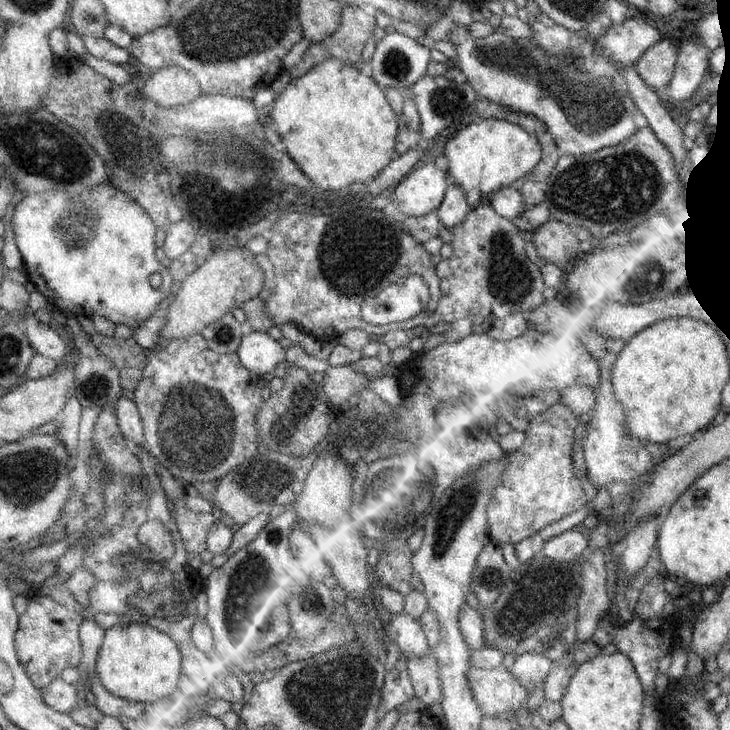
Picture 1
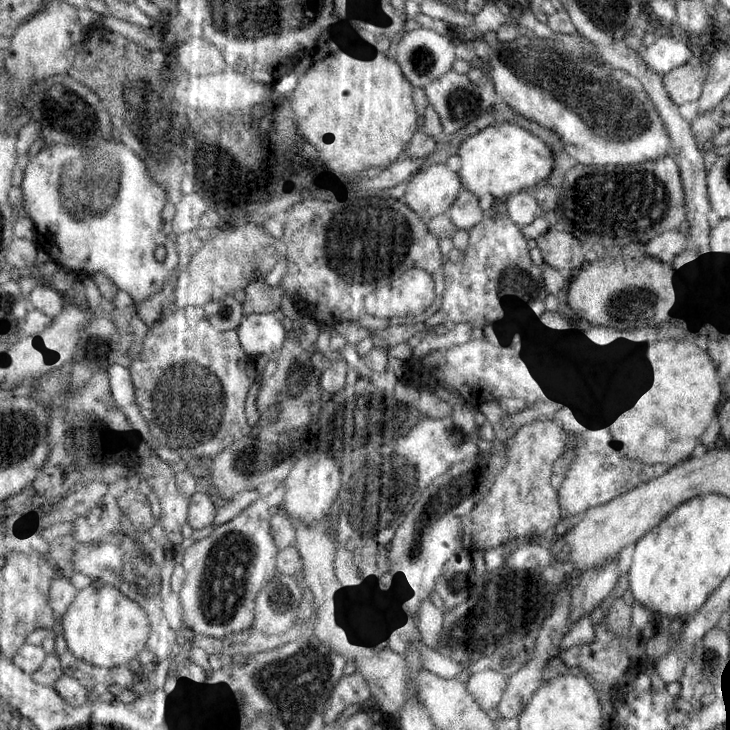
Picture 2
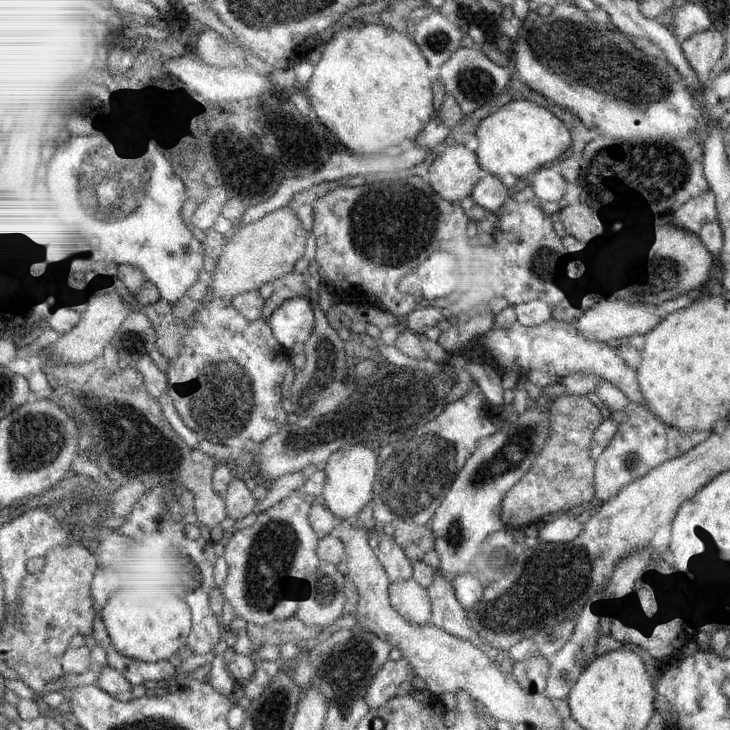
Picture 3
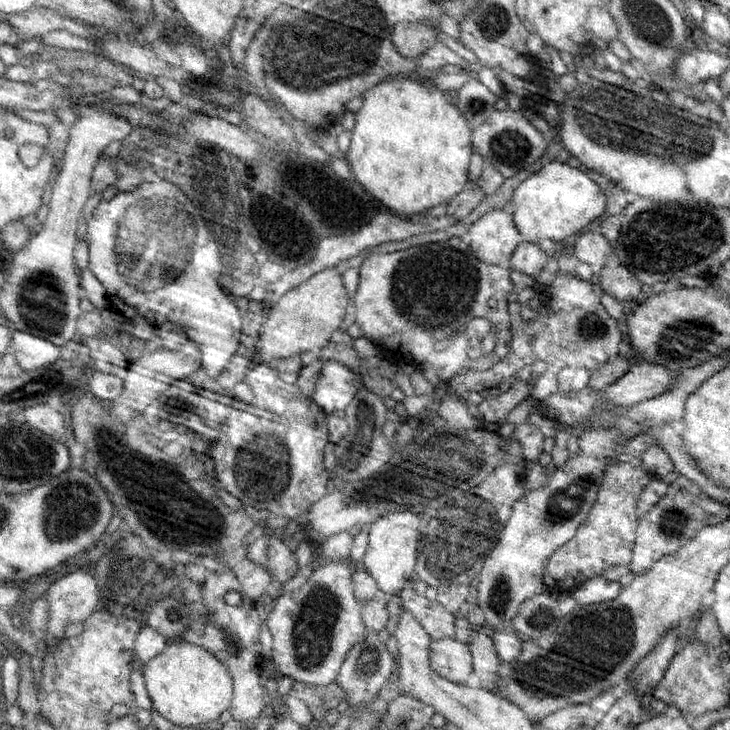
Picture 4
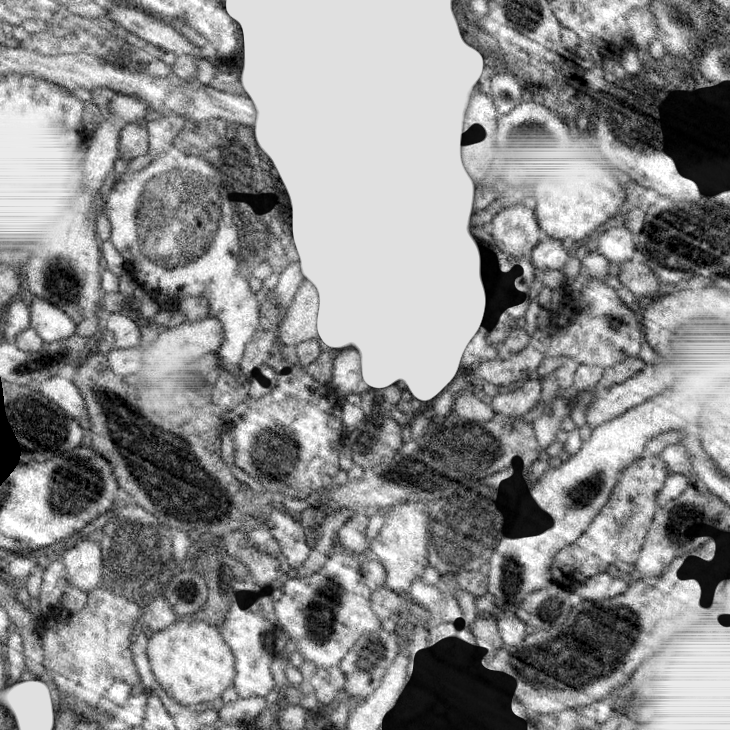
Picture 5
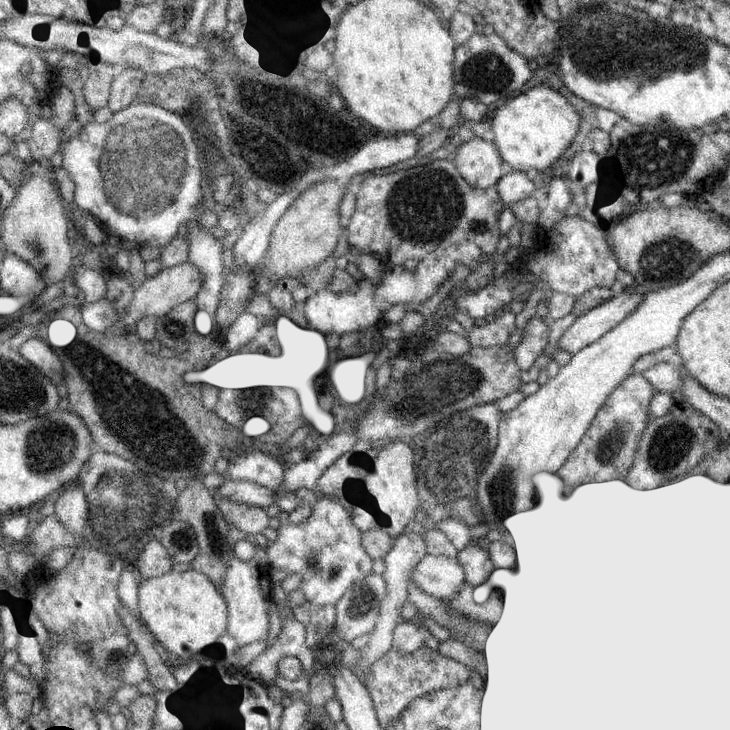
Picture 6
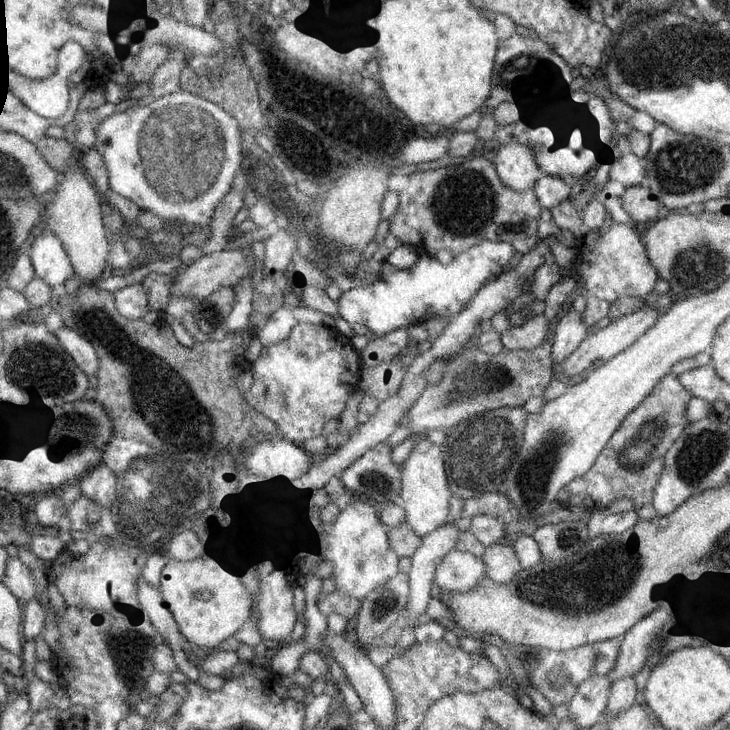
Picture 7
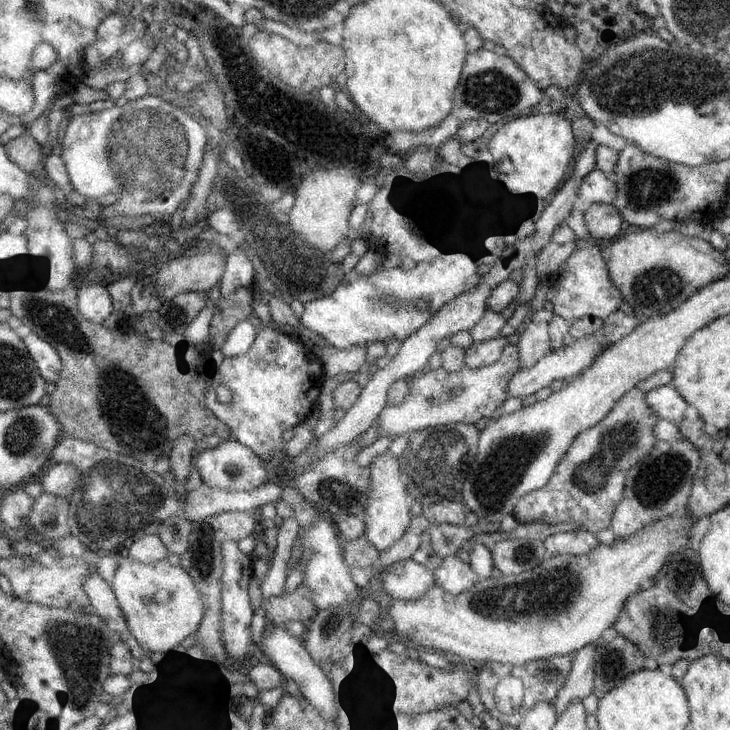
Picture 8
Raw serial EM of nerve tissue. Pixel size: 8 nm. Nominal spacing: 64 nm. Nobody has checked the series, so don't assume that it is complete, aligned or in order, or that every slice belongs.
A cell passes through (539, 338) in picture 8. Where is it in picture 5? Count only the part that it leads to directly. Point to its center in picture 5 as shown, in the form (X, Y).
(547, 427)

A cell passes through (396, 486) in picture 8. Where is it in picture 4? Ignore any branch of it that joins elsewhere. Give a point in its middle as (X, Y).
(391, 559)

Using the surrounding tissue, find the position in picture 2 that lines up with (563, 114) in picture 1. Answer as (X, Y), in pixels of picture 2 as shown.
(585, 125)

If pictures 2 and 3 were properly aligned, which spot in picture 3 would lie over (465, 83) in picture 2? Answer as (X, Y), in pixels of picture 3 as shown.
(483, 62)

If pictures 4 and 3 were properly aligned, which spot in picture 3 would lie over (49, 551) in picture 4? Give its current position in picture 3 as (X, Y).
(6, 484)

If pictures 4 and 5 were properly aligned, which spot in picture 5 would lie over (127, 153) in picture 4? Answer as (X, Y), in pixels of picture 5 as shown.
(154, 130)

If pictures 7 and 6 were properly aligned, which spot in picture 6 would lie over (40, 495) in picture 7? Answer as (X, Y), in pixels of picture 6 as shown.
(13, 511)

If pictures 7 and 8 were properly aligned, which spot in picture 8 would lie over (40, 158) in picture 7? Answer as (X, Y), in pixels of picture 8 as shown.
(6, 159)

